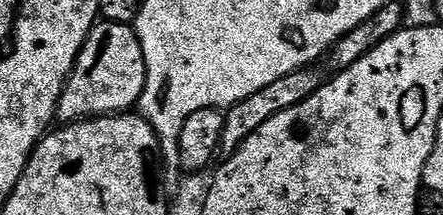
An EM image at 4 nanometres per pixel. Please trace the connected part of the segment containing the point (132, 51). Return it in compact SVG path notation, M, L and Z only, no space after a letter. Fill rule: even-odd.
M98 21L87 36L73 70L57 102L56 117L62 123L80 122L110 114L129 112L141 101L145 87L143 48L136 29L128 22Z

